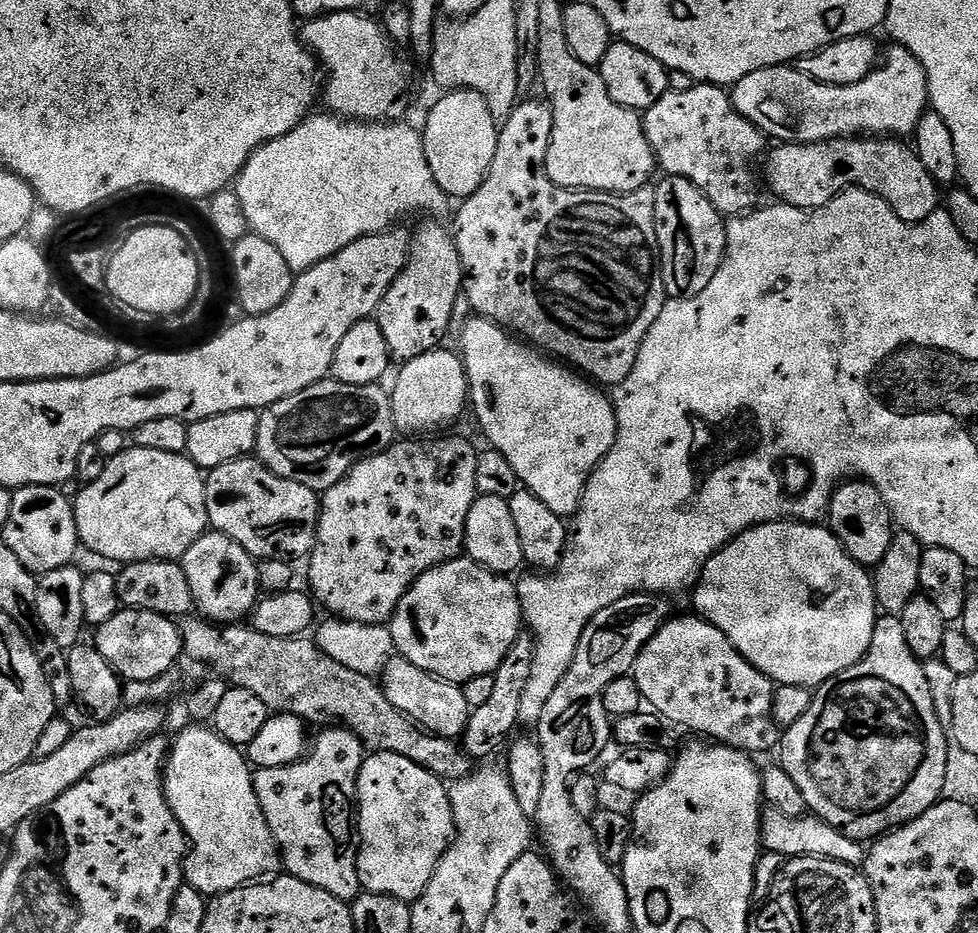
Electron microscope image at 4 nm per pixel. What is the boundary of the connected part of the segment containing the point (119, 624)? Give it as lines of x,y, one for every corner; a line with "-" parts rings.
121,607
110,622
99,625
95,632
94,645
98,654
124,682
146,682
173,671
177,667
176,659
181,659
184,650
179,623
171,616
154,614
150,610

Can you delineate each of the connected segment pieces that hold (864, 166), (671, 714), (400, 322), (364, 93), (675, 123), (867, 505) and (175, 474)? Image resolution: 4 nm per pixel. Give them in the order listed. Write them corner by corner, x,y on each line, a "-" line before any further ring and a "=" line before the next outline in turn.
845,138
842,140
824,140
821,144
786,144
781,143
776,149
769,151
766,156
768,165
763,165
762,172
766,177
766,184
772,187
777,201
789,204
795,208
814,209
829,204
839,192
846,188
861,188
870,194
880,196
889,204
907,224
917,224
930,214
934,214
940,207
941,185
922,166
915,147
906,145
896,138
=
695,614
680,616
677,620
668,620
660,629
648,637
646,646
638,654
636,664
630,675
638,682
644,704
653,713
664,716
670,722
686,726
689,733
701,732
701,737
719,742
739,752
756,754
768,752
777,747
782,739
781,729
772,716
772,707
776,704
776,688
766,674
762,674
753,664
748,664
738,650
722,634
722,630
702,620
=
440,224
422,225
417,232
414,232
408,253
408,264
402,270
402,274
394,278
390,290
386,290
374,317
386,338
386,346
393,361
410,361
441,347
440,339
447,334
448,327
452,324
452,315
456,312
456,299
458,301
461,299
463,286
464,271
456,249
455,235
449,229
447,232
=
331,12
329,16
318,16
307,21
308,24
303,25
302,28
302,39
304,42
305,48
316,57
319,67
324,68
328,71
328,80
323,81
322,84
322,100
328,103
327,111
329,113
335,114
345,120
363,120
365,122
400,122
405,119
404,116
408,112
408,91
412,88
412,68
403,60
402,57
396,56
397,49
394,47
393,41
390,39
387,32
384,31
383,27
379,23
376,24
371,15
361,14
358,12
=
696,82
688,87
692,88
665,92
662,98
658,98
658,102
654,102
654,106
650,106
643,113
644,133
650,142
652,153
656,156
659,171
664,176
686,178
691,184
698,186
698,190
702,190
702,194
710,198
714,210
718,210
721,216
746,216
758,204
756,195
760,192
760,184
762,188
762,180
759,175
755,176
755,172
758,172
756,159
765,155
766,137
742,114
738,114
738,110
732,105
731,95
721,85
=
853,478
841,483
828,504
827,523
854,562
877,566
886,557
894,537
894,521
882,494
867,480
=
129,446
120,452
100,472
93,484
88,484
74,496
76,525
81,545
104,560
117,560
117,565
137,564
143,560
179,561
209,531
206,510
205,473
187,455
166,454
166,450
146,450

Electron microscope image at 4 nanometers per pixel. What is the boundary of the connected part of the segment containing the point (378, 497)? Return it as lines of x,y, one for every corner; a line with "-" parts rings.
404,438
393,443
382,454
371,456
368,460
361,460
344,476
342,482
323,493
320,501
320,521
316,531
316,544
312,548
311,556
307,557
308,584
315,603
321,609
329,608
333,617
350,623
364,623
387,625
396,612
398,602
410,590
410,586
422,574
426,574
431,568
445,564
447,560
455,560
464,552
464,531
466,530
466,514
470,514
470,506
476,500
475,466
477,449
472,449
464,440
440,440
442,438

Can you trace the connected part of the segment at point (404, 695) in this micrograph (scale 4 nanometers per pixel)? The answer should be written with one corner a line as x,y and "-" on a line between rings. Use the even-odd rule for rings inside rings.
396,654
384,668
382,687
386,698
390,698
390,706
402,710
402,714
406,714
415,724
419,724
425,732
445,736
447,740
463,737
470,709
461,685
431,676
426,670
414,666
414,662

